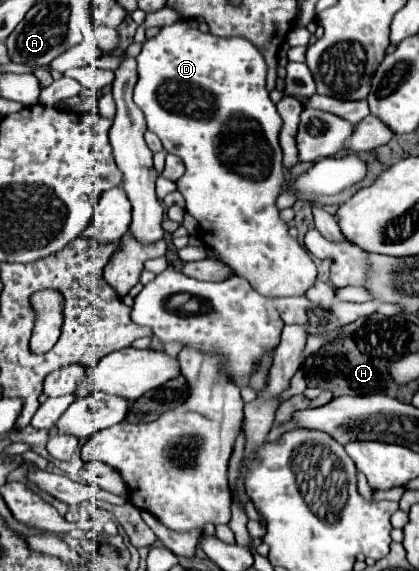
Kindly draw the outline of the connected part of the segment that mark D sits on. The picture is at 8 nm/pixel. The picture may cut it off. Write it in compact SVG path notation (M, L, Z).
M175 22L171 26L163 26L161 32L151 38L145 40L141 54L137 56L137 64L139 64L139 82L135 86L135 104L143 110L145 120L147 120L147 128L151 128L151 132L155 132L159 136L159 140L163 142L163 148L169 154L175 154L183 160L185 164L185 174L177 180L177 190L183 194L185 202L187 202L187 212L199 222L203 234L199 236L205 246L209 246L211 250L215 250L225 264L229 264L233 268L235 274L247 278L251 282L251 286L261 292L262 295L267 297L284 297L284 296L303 296L305 290L315 282L317 270L313 264L311 254L295 240L289 236L287 224L279 218L279 210L275 206L275 200L281 192L281 186L285 182L283 176L283 164L281 164L281 148L277 142L279 136L279 128L281 128L281 116L277 114L275 104L269 100L269 92L265 88L265 74L267 74L267 66L263 56L259 54L259 50L255 46L251 46L251 42L247 42L245 38L217 38L213 34L203 34L197 28L191 28L187 22Z

